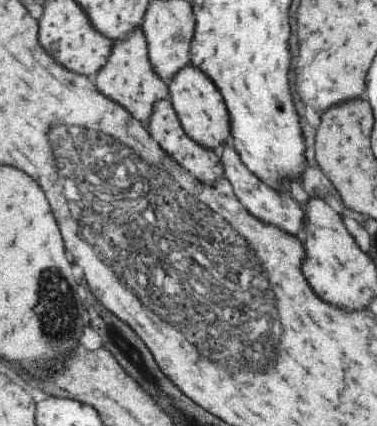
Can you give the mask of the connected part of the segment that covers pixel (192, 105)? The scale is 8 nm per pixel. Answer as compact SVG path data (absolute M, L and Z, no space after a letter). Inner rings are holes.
M187 65L174 74L166 86L168 87L168 100L171 102L172 108L176 113L181 129L185 132L185 135L189 136L189 139L192 139L197 145L215 152L218 152L223 145L228 144L230 137L230 119L228 118L223 98L210 78L197 68Z

